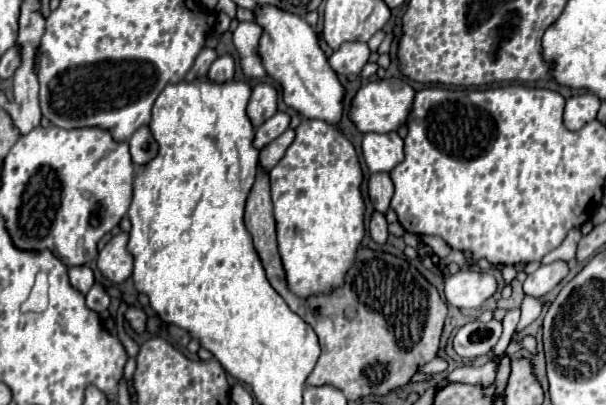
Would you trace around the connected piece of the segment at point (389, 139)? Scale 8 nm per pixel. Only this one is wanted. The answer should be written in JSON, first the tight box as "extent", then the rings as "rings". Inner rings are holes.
{"extent":[361,133,403,173],"rings":[[[367,133],[361,143],[365,163],[371,173],[377,171],[391,171],[397,163],[403,161],[403,139],[391,133]]]}

